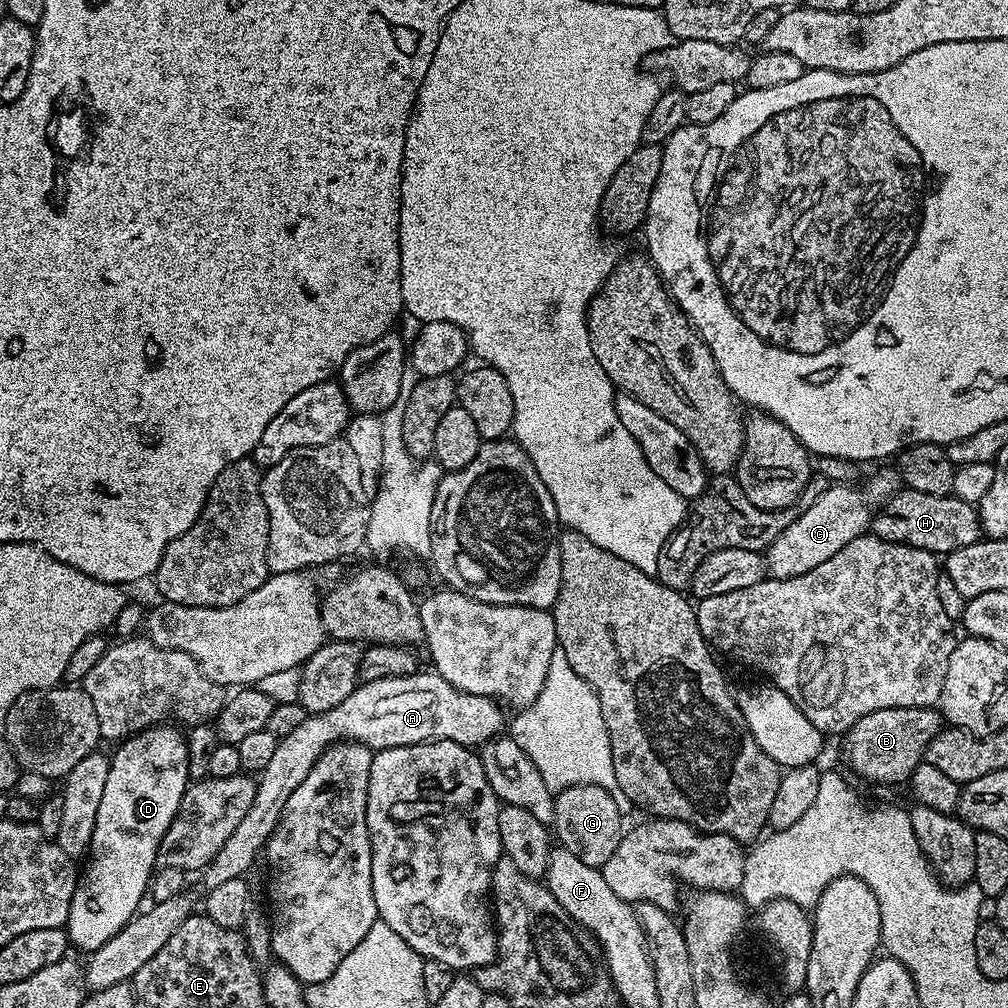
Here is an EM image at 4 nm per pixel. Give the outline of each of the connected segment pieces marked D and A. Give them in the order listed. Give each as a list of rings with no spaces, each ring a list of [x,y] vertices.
[[[165,722],[144,732],[137,732],[117,748],[120,749],[111,753],[108,762],[110,774],[106,774],[106,786],[102,790],[98,814],[90,822],[92,845],[88,848],[88,869],[85,872],[83,869],[77,879],[66,925],[69,945],[73,949],[81,948],[84,954],[96,952],[98,946],[106,946],[106,942],[110,942],[110,938],[114,938],[114,934],[118,934],[118,930],[122,930],[122,926],[126,926],[126,922],[130,922],[145,903],[143,900],[146,900],[157,867],[156,855],[161,855],[166,830],[170,830],[184,791],[190,783],[188,741],[185,733],[171,723]]]
[[[418,670],[402,678],[378,678],[378,682],[357,683],[346,702],[338,702],[334,710],[308,714],[300,726],[278,739],[269,764],[258,773],[254,802],[250,802],[246,818],[238,822],[238,830],[226,838],[226,846],[222,846],[208,867],[203,869],[203,887],[222,886],[222,882],[230,882],[230,878],[247,873],[247,868],[259,852],[261,855],[278,826],[280,811],[286,806],[290,794],[298,790],[302,778],[306,778],[316,759],[332,745],[351,742],[379,750],[429,744],[431,740],[449,740],[465,746],[479,746],[505,731],[505,709],[493,697],[460,692],[435,670],[427,671]]]

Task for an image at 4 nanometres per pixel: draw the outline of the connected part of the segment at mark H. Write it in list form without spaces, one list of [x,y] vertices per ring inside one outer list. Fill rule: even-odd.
[[[904,486],[891,496],[872,520],[871,535],[886,542],[898,542],[933,554],[962,550],[982,538],[977,505],[962,502],[954,495],[922,494],[922,490]]]

